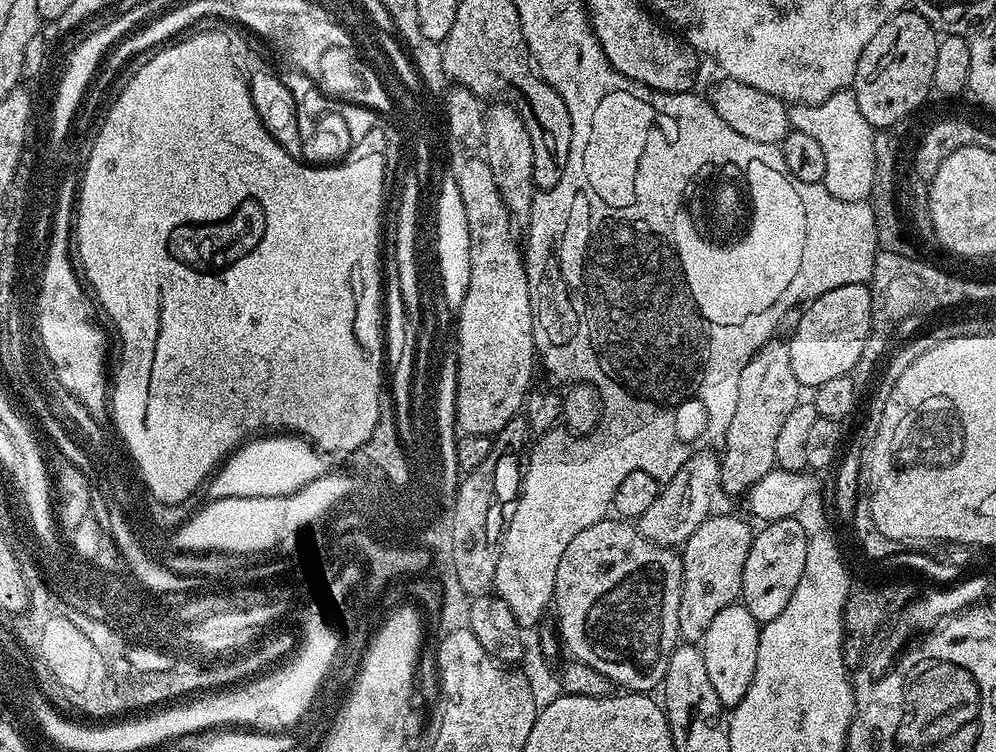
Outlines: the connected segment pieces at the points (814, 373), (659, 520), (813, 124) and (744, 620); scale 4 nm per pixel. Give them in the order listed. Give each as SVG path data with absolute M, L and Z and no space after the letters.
M867 283L838 286L838 290L830 290L817 296L803 309L801 320L787 341L790 350L790 370L794 370L794 378L798 378L801 389L815 390L818 386L822 386L822 382L830 382L834 378L849 375L854 365L862 358L862 350L871 333L872 289Z
M697 450L693 452L690 459L684 463L682 470L674 474L660 489L660 496L646 510L646 514L638 517L638 527L647 540L660 544L664 548L675 549L682 546L702 526L702 522L708 519L713 511L712 499L720 488L720 461L717 453L703 452Z
M835 92L821 104L793 104L788 109L788 123L795 131L810 134L822 146L826 158L826 172L823 178L825 190L839 200L867 201L872 195L876 173L877 133L866 122L862 110L858 110L855 92Z
M737 602L719 612L706 630L702 641L706 674L725 709L735 708L738 702L742 702L742 698L746 698L746 690L750 690L750 682L754 678L754 670L758 662L761 627L754 614L746 610L744 603Z

